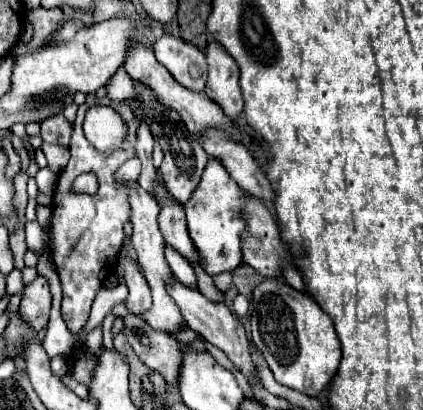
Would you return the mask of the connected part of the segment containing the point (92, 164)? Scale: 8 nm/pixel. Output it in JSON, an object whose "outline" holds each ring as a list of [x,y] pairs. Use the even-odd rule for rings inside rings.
{"outline":[[[87,94],[85,103],[78,107],[74,121],[74,133],[70,141],[72,155],[70,155],[66,169],[58,175],[58,185],[54,191],[54,205],[52,205],[52,221],[50,221],[50,237],[52,237],[52,247],[54,247],[52,259],[54,259],[56,271],[62,281],[62,319],[66,321],[68,329],[74,333],[78,333],[88,321],[92,301],[96,293],[102,289],[102,283],[104,283],[102,279],[106,279],[116,267],[118,249],[124,241],[124,223],[130,217],[128,191],[124,191],[124,185],[116,183],[114,173],[118,171],[120,163],[128,161],[130,157],[136,157],[136,132],[139,122],[127,105],[110,101],[107,96],[99,99],[100,105],[112,105],[122,115],[129,131],[126,142],[123,143],[128,144],[126,149],[120,149],[114,155],[102,155],[94,147],[90,147],[90,143],[84,137],[82,127],[86,111],[97,103],[95,94]],[[88,171],[96,173],[98,183],[100,183],[98,191],[94,195],[74,193],[72,191],[74,179],[80,173],[88,173]]]}

